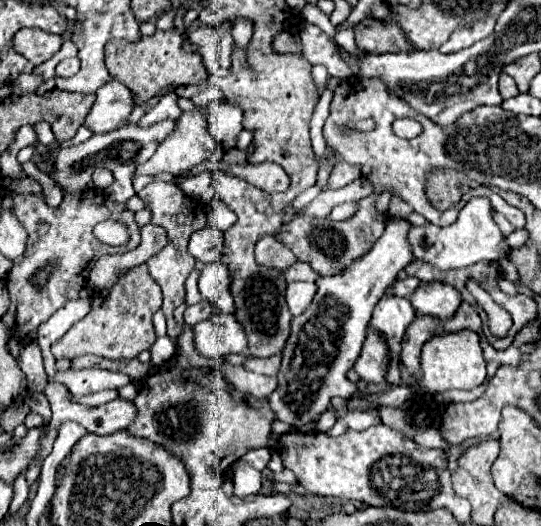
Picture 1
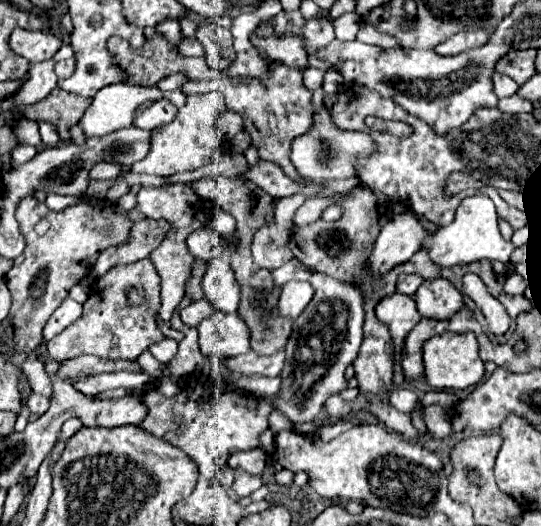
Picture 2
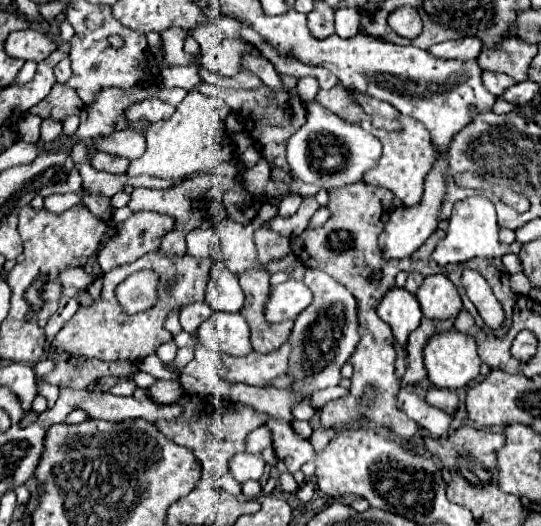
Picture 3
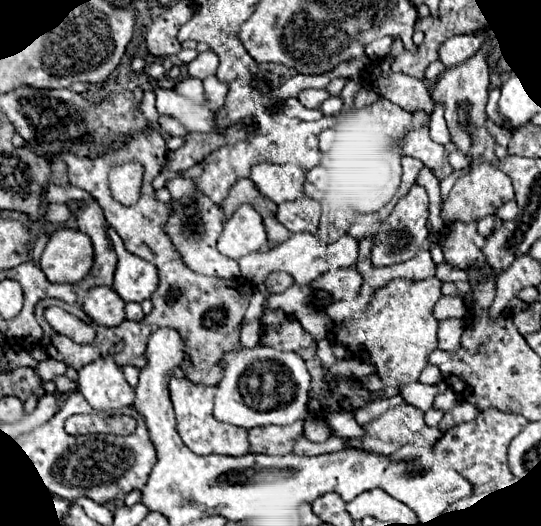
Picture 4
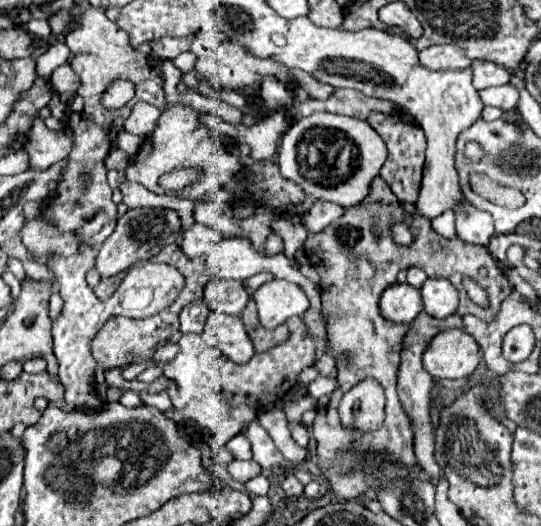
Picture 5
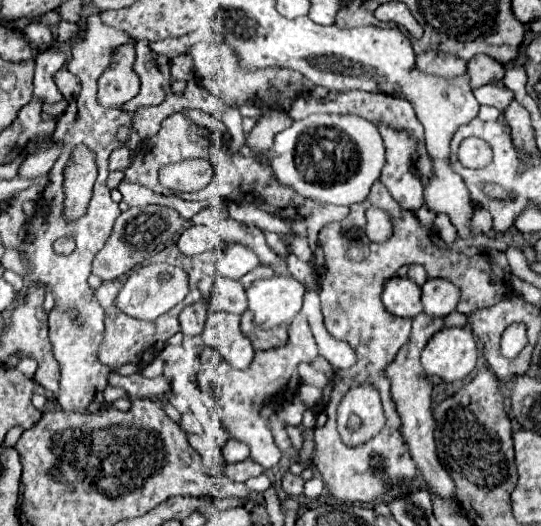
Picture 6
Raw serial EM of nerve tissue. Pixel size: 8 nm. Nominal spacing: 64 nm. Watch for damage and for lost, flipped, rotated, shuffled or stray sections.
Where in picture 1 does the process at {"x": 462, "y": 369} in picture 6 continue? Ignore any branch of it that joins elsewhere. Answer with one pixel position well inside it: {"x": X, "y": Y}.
{"x": 449, "y": 361}

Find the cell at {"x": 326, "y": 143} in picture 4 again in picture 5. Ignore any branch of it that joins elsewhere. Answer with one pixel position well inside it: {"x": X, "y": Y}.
{"x": 166, "y": 354}

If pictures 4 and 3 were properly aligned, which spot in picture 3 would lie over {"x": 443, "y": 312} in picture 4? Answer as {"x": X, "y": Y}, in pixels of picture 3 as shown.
{"x": 136, "y": 144}

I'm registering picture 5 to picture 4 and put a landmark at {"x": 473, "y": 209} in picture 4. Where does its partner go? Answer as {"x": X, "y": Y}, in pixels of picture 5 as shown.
{"x": 65, "y": 224}

